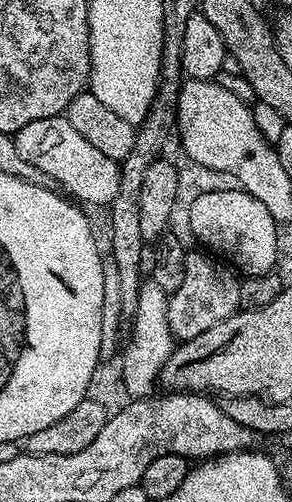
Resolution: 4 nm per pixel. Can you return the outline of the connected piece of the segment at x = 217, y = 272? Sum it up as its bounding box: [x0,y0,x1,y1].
[167,252,241,342]

